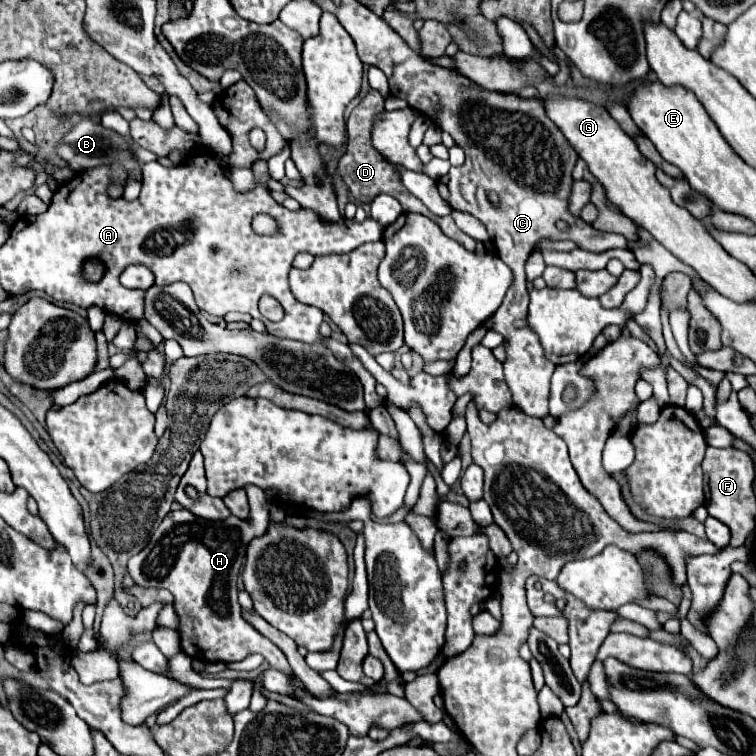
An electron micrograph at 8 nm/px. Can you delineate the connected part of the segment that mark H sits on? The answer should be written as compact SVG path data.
M257 486L245 490L251 502L253 524L239 518L205 520L189 510L173 510L155 530L149 546L127 562L127 572L133 584L141 588L167 588L173 596L173 608L179 616L181 652L203 662L239 662L249 654L261 654L271 668L293 674L285 654L261 636L241 614L237 602L237 578L241 574L247 546L253 538L265 534L269 526L269 500Z

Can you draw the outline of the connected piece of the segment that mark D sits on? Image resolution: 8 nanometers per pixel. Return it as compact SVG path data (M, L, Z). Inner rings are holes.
M369 90L369 92L363 96L363 100L357 104L357 108L351 112L351 116L349 116L349 122L347 122L349 140L347 140L347 150L345 150L345 154L341 156L341 160L339 160L339 174L341 174L341 178L345 180L345 184L349 186L351 196L353 196L355 200L359 200L361 204L371 204L371 200L373 200L375 196L379 196L379 194L383 194L383 192L385 192L385 194L391 194L393 198L397 198L397 200L401 202L401 206L403 206L405 212L415 212L415 214L423 214L423 216L431 218L433 222L439 224L439 228L441 228L449 238L457 240L461 246L465 246L467 250L473 252L475 246L477 246L477 242L475 242L471 236L463 234L463 232L457 228L457 224L453 222L451 216L435 216L433 212L429 212L427 206L425 206L419 198L415 198L415 196L403 186L401 176L399 176L399 172L393 168L393 164L385 162L385 158L381 158L381 154L371 146L371 122L373 122L373 116L375 116L377 112L383 112L383 110L385 110L383 106L385 106L383 96L381 96L377 90Z

